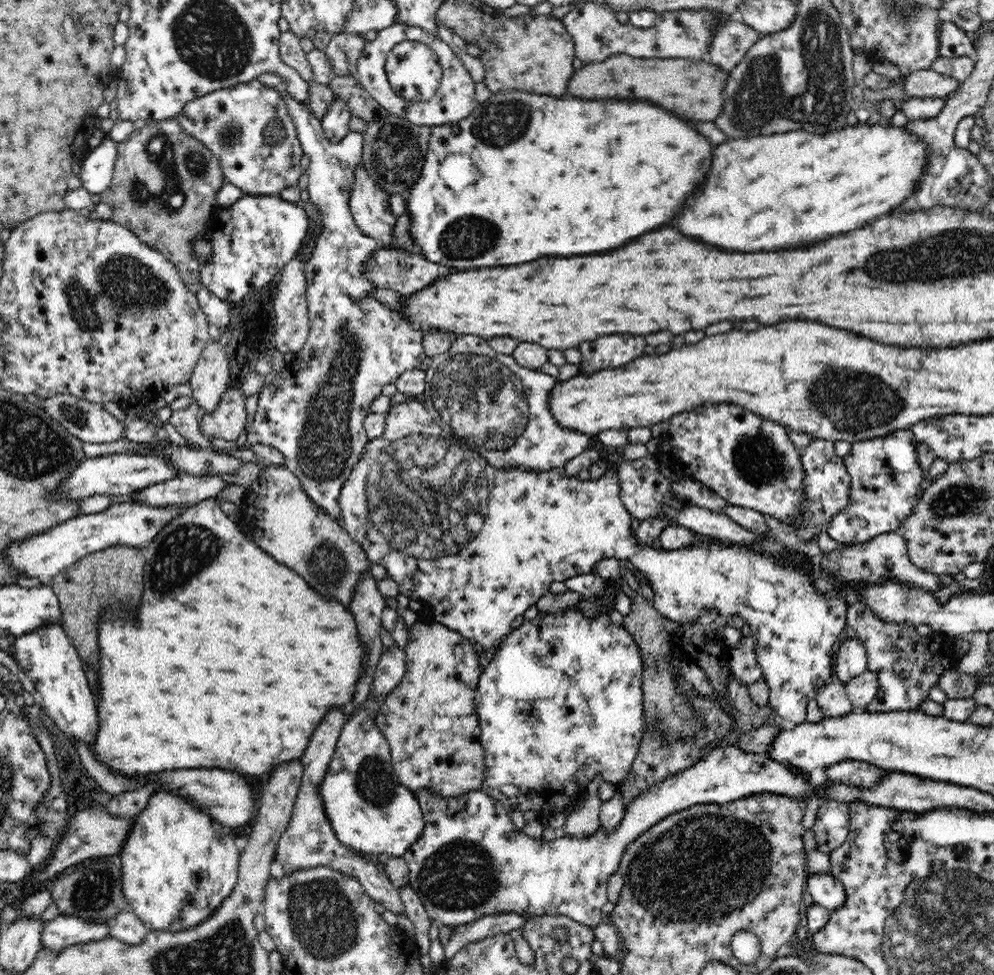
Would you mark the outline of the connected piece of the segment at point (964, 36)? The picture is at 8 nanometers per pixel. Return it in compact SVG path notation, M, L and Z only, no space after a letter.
M941 21L938 26L940 31L940 54L944 58L957 58L960 56L975 57L977 50L970 39L970 34L958 27L952 21Z

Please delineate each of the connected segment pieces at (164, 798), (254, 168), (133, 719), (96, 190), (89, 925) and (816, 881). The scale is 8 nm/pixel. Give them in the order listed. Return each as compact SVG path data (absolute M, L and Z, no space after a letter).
M167 790L155 791L150 797L146 809L132 820L130 834L119 853L122 858L122 890L129 909L149 931L176 933L206 921L222 900L232 894L239 874L240 852L233 829L215 822L196 804Z
M257 78L252 79L250 82L240 83L231 87L224 87L220 90L215 90L211 93L205 94L204 96L196 97L182 108L182 112L180 112L176 117L176 120L188 134L191 134L196 140L202 141L217 156L221 169L223 170L225 180L240 188L243 194L278 195L278 193L282 192L284 188L298 185L298 179L304 172L303 167L301 166L301 158L304 154L301 142L297 137L297 130L295 129L294 121L288 114L288 109L283 96L279 94L277 90L264 86Z
M206 498L184 509L180 516L176 516L160 530L154 541L143 548L144 589L138 624L134 626L122 612L110 612L110 608L104 610L102 620L98 622L98 647L102 670L98 676L100 702L96 702L96 706L100 712L100 732L96 736L97 744L94 748L90 747L90 750L97 760L106 764L112 774L132 778L174 768L226 768L246 776L260 776L264 772L270 775L278 764L289 764L298 758L302 759L312 732L322 722L322 716L330 708L343 708L352 701L356 684L366 672L368 653L368 647L358 634L354 615L340 601L328 599L322 593L318 593L308 585L304 577L276 562L274 557L264 552L253 540L248 540L245 535L245 528L241 522L228 517L212 498Z
M106 136L85 158L78 177L82 187L90 194L102 195L110 186L117 157L117 144L118 142Z
M58 915L43 924L41 946L51 952L62 952L72 944L94 942L109 936L110 923L82 920Z
M808 874L808 892L813 897L814 904L818 904L828 910L838 910L846 902L846 889L831 874Z

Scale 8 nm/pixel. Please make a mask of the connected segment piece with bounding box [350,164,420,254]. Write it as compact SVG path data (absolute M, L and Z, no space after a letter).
M360 164L354 172L354 184L350 194L350 210L362 234L380 242L383 248L396 248L411 254L420 254L420 247L414 243L412 235L407 235L407 239L399 246L394 243L394 226L396 226L396 216L390 210L389 194L381 189L372 178L368 176L363 164Z

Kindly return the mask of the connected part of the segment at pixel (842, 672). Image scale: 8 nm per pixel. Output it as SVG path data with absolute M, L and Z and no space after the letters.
M858 638L838 643L833 662L834 678L846 684L851 678L867 671L867 652Z

